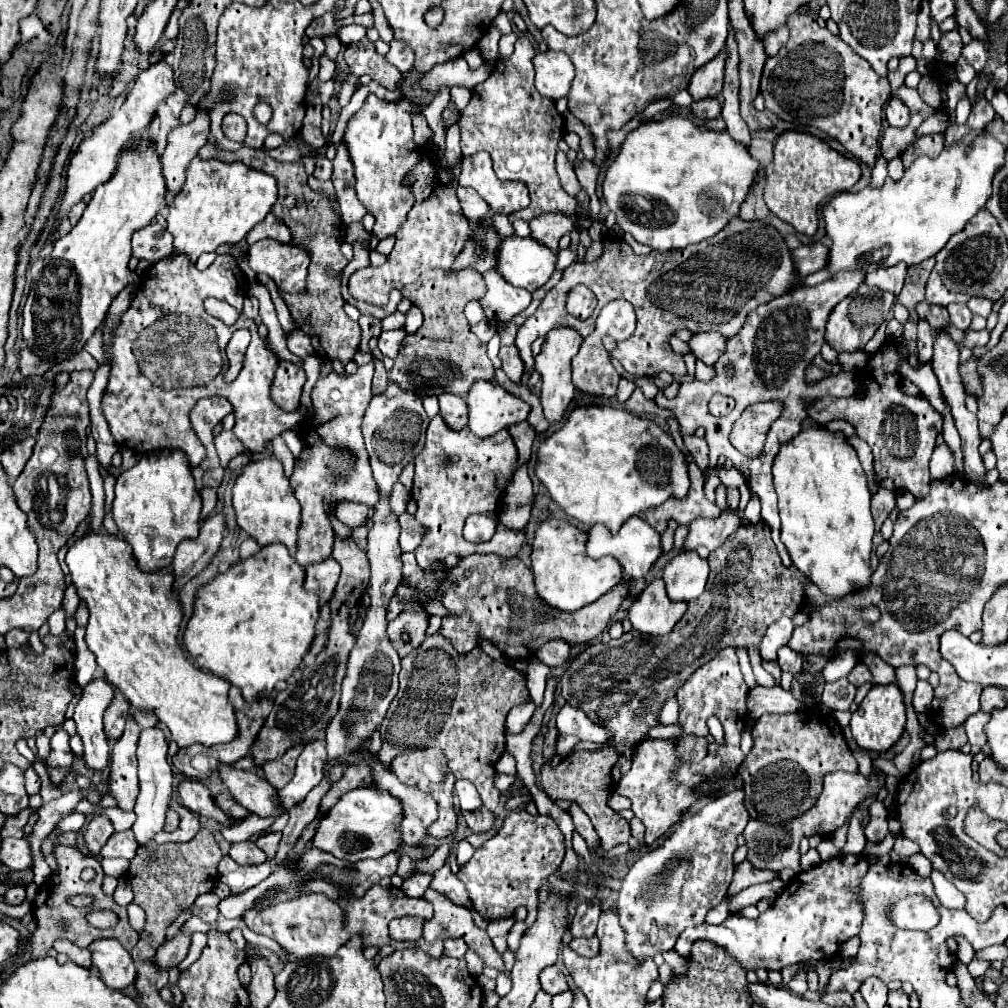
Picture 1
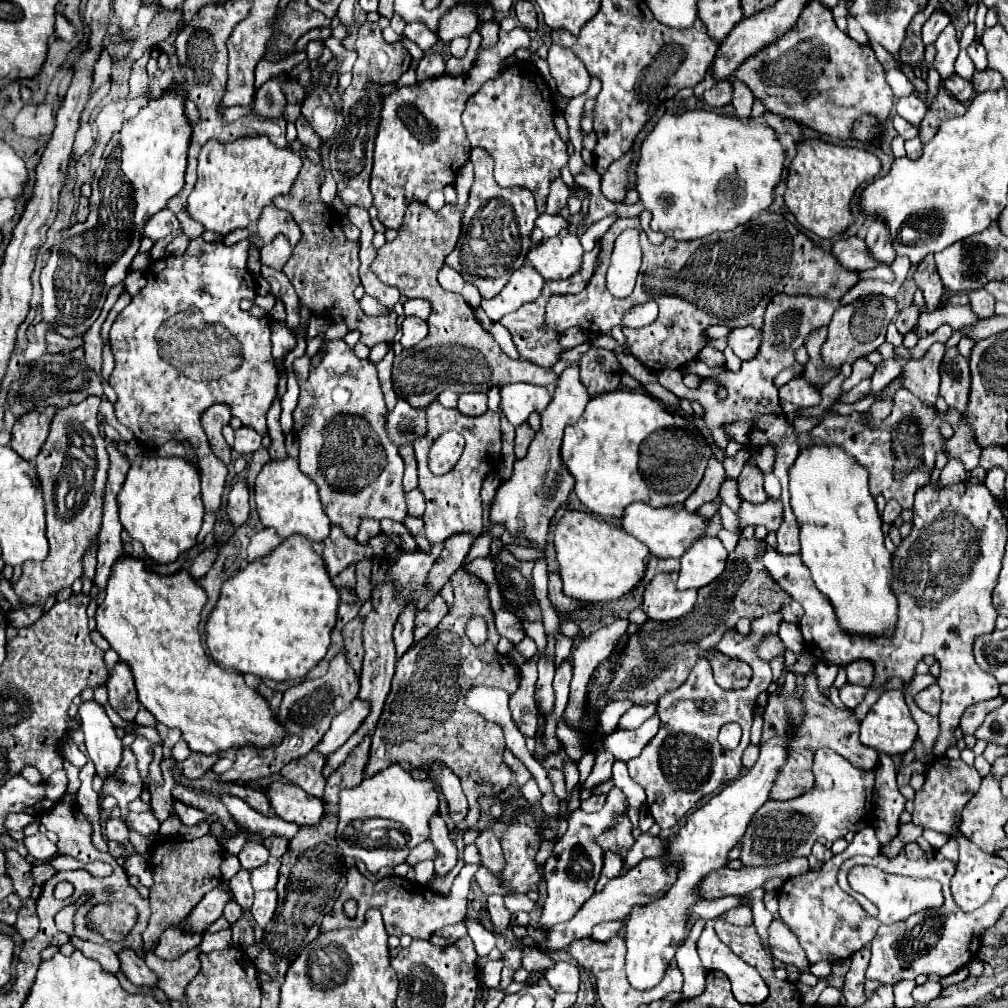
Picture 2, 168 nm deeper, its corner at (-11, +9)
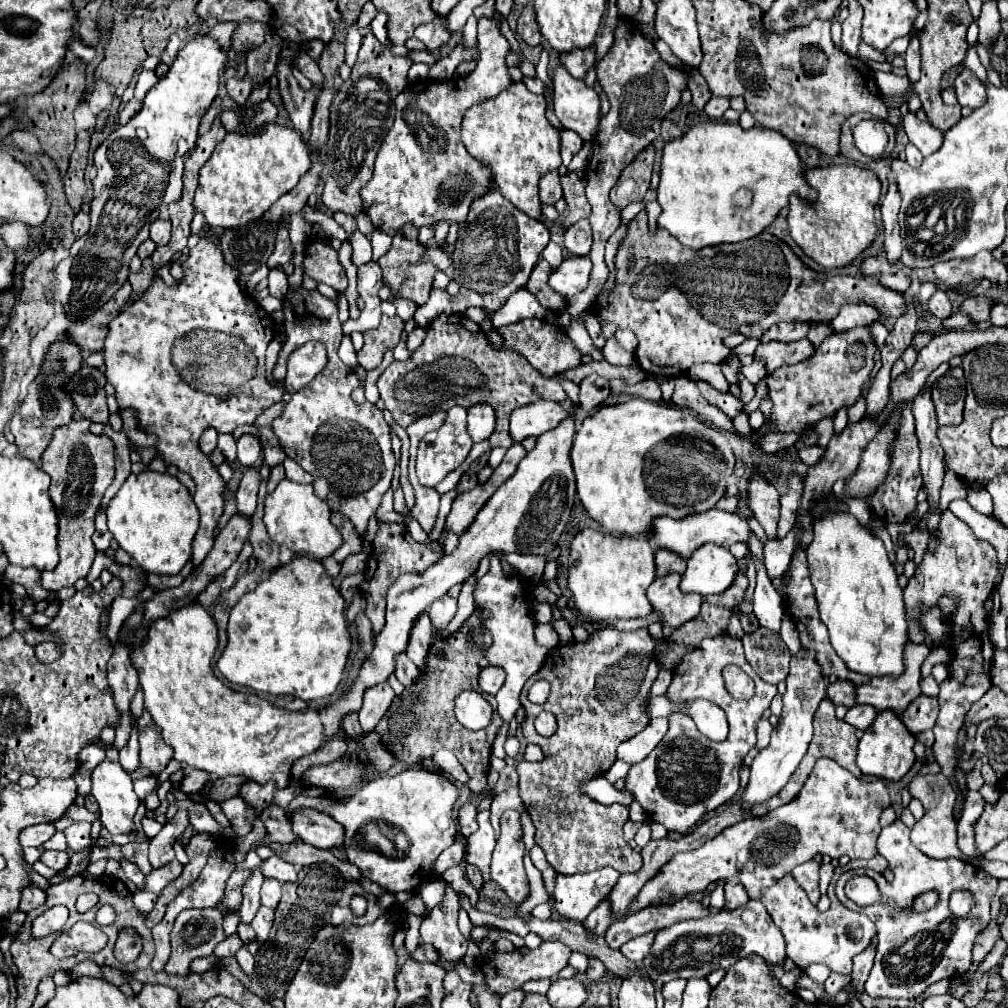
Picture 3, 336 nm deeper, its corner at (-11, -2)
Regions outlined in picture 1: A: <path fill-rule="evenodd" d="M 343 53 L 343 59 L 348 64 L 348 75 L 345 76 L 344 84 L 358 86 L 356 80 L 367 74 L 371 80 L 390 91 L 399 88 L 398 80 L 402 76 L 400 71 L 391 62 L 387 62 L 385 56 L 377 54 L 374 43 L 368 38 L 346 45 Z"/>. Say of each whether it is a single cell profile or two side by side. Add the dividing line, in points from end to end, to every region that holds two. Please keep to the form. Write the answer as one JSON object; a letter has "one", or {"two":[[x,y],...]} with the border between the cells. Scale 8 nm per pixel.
{"A":"one"}

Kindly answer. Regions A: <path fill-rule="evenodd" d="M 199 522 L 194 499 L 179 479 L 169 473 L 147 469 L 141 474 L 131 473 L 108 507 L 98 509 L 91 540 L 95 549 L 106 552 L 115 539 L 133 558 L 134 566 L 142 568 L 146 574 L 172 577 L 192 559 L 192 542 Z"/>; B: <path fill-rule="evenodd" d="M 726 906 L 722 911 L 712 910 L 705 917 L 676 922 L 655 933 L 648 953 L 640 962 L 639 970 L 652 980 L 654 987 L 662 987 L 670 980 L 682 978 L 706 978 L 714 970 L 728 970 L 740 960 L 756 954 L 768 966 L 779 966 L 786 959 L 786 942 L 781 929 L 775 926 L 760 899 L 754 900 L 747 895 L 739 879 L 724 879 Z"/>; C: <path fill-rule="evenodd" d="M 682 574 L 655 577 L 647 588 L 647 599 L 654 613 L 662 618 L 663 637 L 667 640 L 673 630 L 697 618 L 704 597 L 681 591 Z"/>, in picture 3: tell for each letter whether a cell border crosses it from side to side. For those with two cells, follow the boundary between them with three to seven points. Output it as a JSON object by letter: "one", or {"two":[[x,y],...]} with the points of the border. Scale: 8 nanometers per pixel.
{"A":{"two":[[106,508],[106,527],[113,538]]},"B":{"two":[[750,899],[733,909],[722,911]]},"C":"one"}

